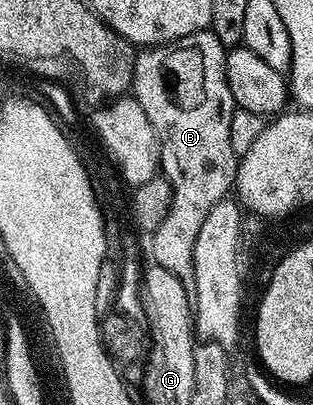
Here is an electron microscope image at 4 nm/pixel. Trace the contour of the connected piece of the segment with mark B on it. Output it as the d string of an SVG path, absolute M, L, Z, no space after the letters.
M211 28L191 33L181 41L170 41L167 45L144 47L136 54L134 79L131 96L146 111L146 119L154 127L156 137L160 140L160 169L163 176L172 184L172 202L166 219L151 234L152 258L157 265L166 267L182 283L186 295L195 299L198 287L194 283L194 243L198 239L198 230L206 220L206 215L214 203L225 200L233 192L236 184L236 166L238 158L234 147L230 147L230 119L233 103L230 87L226 83L224 58L226 47L214 35Z

